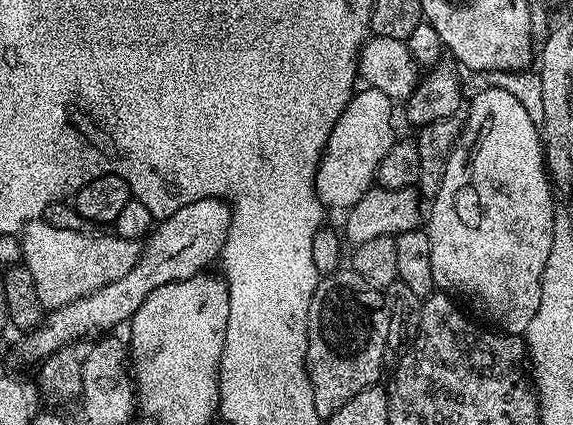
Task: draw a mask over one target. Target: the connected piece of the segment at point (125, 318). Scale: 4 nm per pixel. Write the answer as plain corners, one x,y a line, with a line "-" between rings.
217,197
188,203
188,207
180,207
176,215
161,218
145,238
142,254
138,257
136,267
132,267
128,275
123,275
116,279
116,283
108,283
72,303
61,305
59,309
49,310
38,327
23,336
26,337
22,341
23,355
45,359
65,345
73,345
75,341
89,338
89,333
102,335
114,331
117,325
125,326
136,315
136,311
140,311
140,303
144,303
144,299
148,299
148,295
152,295
156,287
192,279
198,273
209,270
210,264
213,261
215,264
221,258
229,230
230,207

